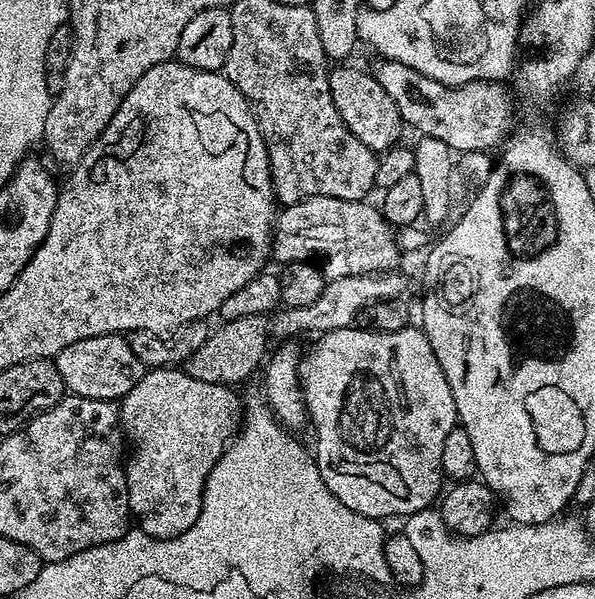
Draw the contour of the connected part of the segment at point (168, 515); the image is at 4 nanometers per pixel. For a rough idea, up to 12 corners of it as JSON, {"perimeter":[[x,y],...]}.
{"perimeter":[[151,369],[120,402],[137,528],[200,515],[244,405],[228,385]]}

